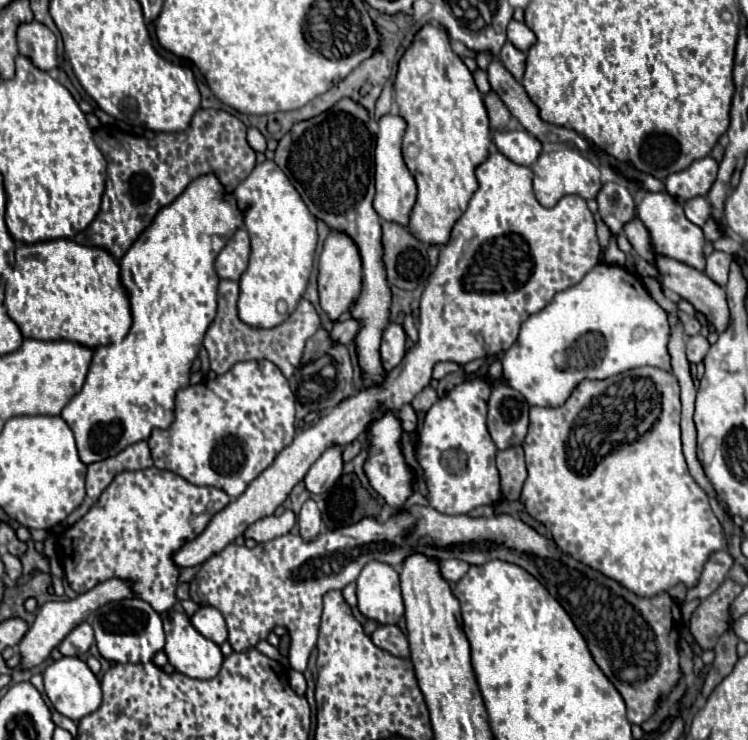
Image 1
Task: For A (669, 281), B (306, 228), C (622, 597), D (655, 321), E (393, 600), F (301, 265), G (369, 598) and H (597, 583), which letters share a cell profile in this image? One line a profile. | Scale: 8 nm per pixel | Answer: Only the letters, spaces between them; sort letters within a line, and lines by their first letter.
A
B F
C H
D
E G

